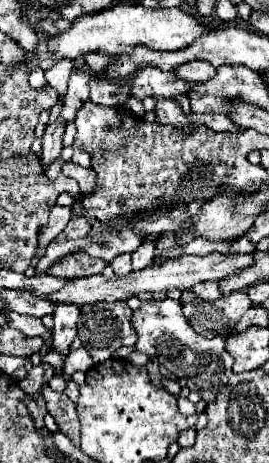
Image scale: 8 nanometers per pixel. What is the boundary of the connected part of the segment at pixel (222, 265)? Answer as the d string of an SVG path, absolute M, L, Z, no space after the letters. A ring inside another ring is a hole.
M208 253L204 257L200 255L184 255L184 257L176 257L176 259L168 259L162 265L148 265L140 271L130 271L126 277L114 277L114 279L106 279L104 275L92 275L92 277L84 277L84 279L74 279L70 285L66 285L64 289L48 295L46 299L50 299L52 303L56 301L76 301L76 305L84 305L84 303L92 303L92 301L126 301L138 293L158 293L158 291L170 291L170 289L192 289L194 285L208 281L208 279L222 279L228 277L244 267L252 265L252 255L240 255L240 253Z

